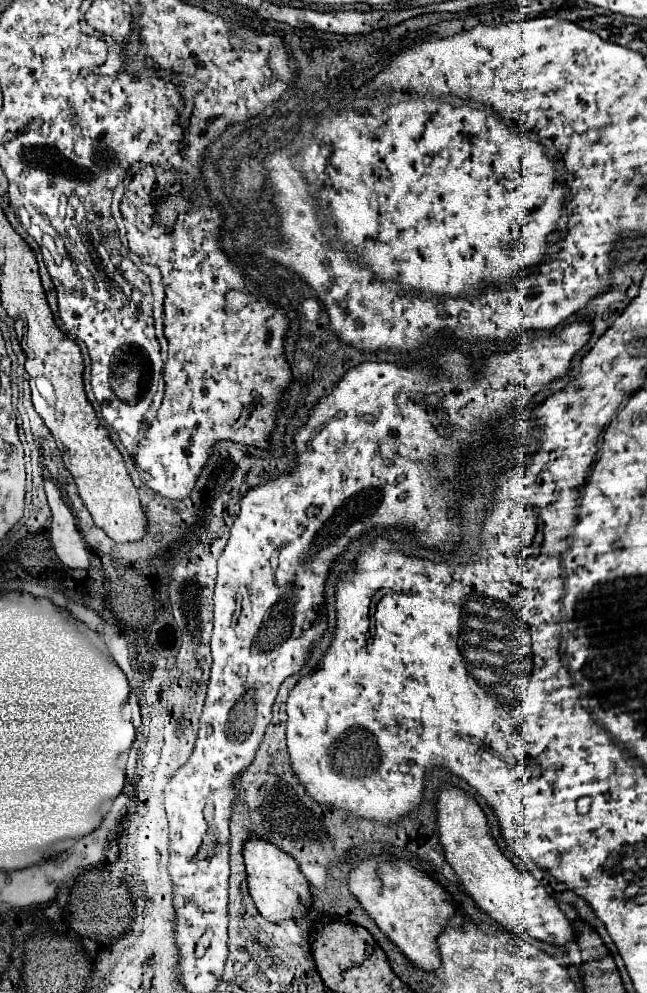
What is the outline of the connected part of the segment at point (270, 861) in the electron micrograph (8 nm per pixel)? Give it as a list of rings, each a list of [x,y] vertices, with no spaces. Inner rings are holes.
[[[250,839],[244,845],[244,863],[248,873],[250,895],[260,911],[260,915],[272,923],[280,923],[286,919],[302,919],[312,905],[312,893],[306,877],[302,875],[298,863],[286,855],[276,845],[264,839]]]

